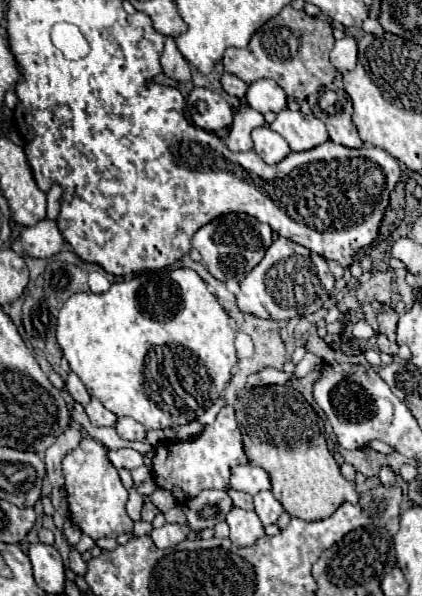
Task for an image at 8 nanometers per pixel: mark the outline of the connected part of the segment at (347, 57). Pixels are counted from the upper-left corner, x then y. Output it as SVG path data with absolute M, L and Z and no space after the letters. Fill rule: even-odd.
M345 36L335 42L335 48L331 50L331 64L339 70L353 70L357 62L357 40L351 36Z

